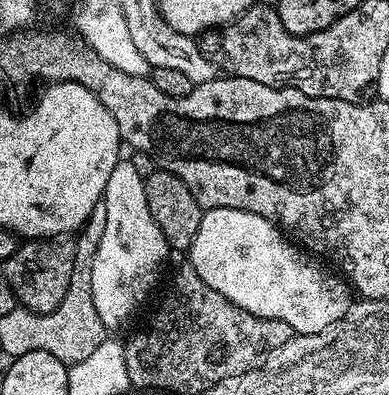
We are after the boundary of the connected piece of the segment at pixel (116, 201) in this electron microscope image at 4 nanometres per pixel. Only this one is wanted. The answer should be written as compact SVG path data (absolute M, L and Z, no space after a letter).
M121 160L109 172L109 184L105 184L105 232L101 232L101 244L93 256L91 291L93 308L101 316L101 324L108 331L123 326L139 310L154 288L155 273L169 255L169 247L157 220L149 212L149 200L145 196L145 181L136 173L129 160Z

